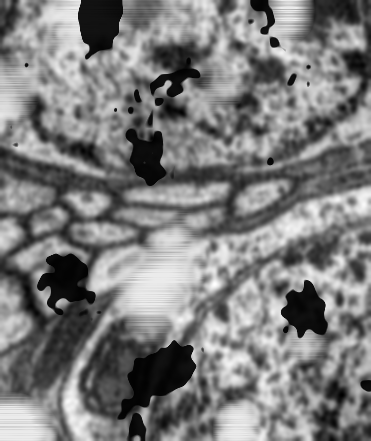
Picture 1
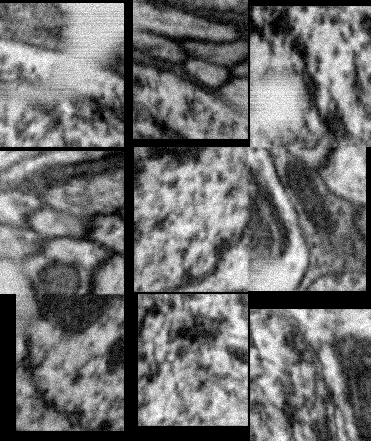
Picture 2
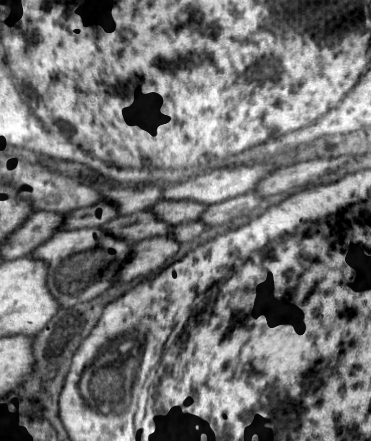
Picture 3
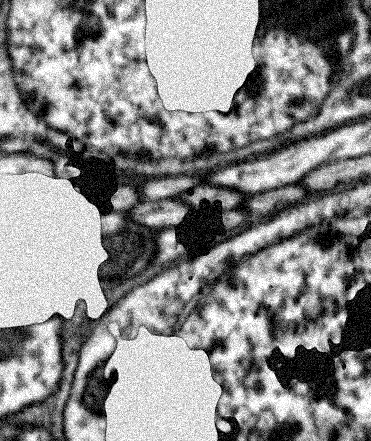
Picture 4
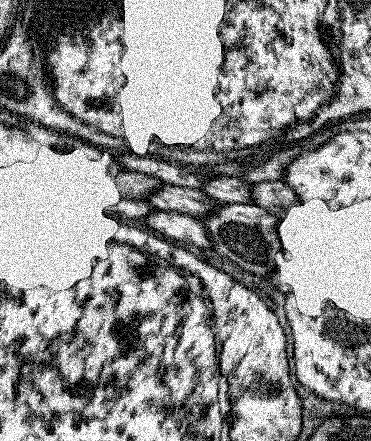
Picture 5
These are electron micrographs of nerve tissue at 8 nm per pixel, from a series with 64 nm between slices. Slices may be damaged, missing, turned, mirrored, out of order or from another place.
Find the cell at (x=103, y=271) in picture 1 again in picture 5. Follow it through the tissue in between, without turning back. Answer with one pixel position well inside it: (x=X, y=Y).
(x=185, y=228)

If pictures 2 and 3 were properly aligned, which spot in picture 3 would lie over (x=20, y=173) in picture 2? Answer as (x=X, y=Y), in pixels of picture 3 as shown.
(x=103, y=173)

